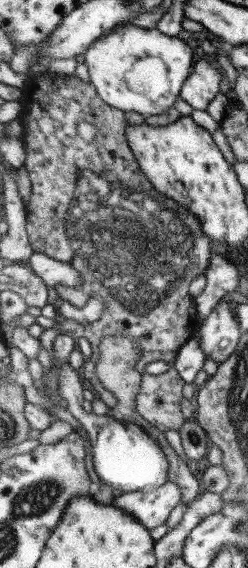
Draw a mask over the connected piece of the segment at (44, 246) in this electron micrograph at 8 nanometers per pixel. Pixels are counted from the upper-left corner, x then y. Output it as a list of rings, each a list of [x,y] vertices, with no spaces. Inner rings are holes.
[[[53,72],[42,77],[33,77],[23,89],[20,104],[23,109],[19,117],[22,118],[25,129],[23,141],[27,151],[23,170],[32,181],[31,198],[26,204],[26,228],[30,244],[33,250],[71,263],[81,272],[85,280],[81,288],[54,286],[59,297],[76,307],[85,307],[89,303],[91,293],[99,293],[107,299],[108,310],[105,310],[103,317],[85,326],[84,337],[90,342],[92,354],[85,359],[80,371],[83,380],[108,408],[113,408],[118,403],[117,398],[103,386],[96,368],[101,343],[111,336],[133,336],[144,348],[141,368],[144,364],[149,365],[151,361],[164,361],[170,365],[166,372],[158,375],[141,370],[143,388],[138,395],[137,410],[161,431],[167,433],[167,430],[177,430],[181,433],[181,428],[188,421],[181,413],[183,387],[186,382],[173,363],[181,347],[195,337],[202,327],[199,309],[190,286],[199,275],[207,273],[209,261],[212,260],[212,239],[203,231],[199,216],[153,186],[129,146],[125,113],[106,103],[98,95],[93,83],[85,82],[74,74],[61,76]],[[84,121],[97,127],[97,138],[90,143],[79,135],[78,126]]]

